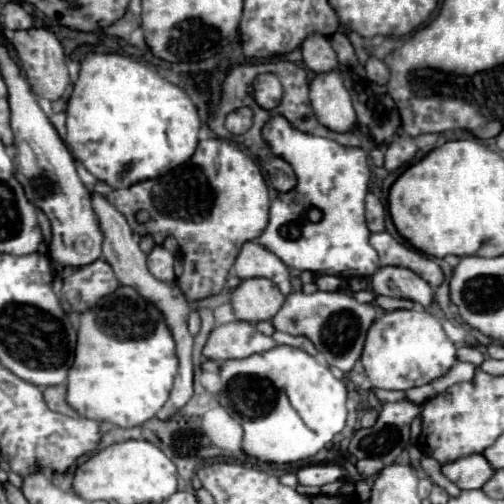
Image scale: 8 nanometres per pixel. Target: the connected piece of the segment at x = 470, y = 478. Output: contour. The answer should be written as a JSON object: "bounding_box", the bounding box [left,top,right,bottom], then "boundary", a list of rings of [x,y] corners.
{"bounding_box":[442,453,494,489],"boundary":[[[474,453],[454,463],[442,465],[442,473],[460,489],[480,489],[494,475],[494,469],[482,453]]]}

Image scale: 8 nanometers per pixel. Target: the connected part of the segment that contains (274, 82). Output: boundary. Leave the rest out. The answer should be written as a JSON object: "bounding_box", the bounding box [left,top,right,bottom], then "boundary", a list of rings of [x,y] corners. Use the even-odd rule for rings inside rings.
{"bounding_box":[254,73,282,109],"boundary":[[[262,73],[256,77],[258,83],[254,83],[254,91],[256,91],[256,101],[262,109],[272,109],[280,103],[282,99],[282,85],[278,81],[276,75],[272,73]],[[274,95],[274,99],[270,99]]]}

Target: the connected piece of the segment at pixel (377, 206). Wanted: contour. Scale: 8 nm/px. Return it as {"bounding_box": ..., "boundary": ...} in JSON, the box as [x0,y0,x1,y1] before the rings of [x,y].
{"bounding_box":[366,193,386,231],"boundary":[[[368,193],[366,195],[366,221],[368,221],[368,227],[372,231],[384,231],[386,229],[384,219],[386,219],[386,209],[384,209],[382,201],[374,193]]]}

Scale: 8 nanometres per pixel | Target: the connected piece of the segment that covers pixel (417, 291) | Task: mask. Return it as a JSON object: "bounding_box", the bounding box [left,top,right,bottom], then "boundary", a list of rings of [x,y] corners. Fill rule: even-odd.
{"bounding_box":[372,267,434,307],"boundary":[[[380,267],[372,275],[372,291],[376,295],[410,299],[424,307],[428,307],[434,297],[434,289],[414,271],[404,267]]]}

